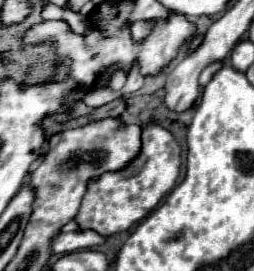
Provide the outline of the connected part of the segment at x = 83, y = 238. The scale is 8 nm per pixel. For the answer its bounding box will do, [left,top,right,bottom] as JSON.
[52,230,106,254]

